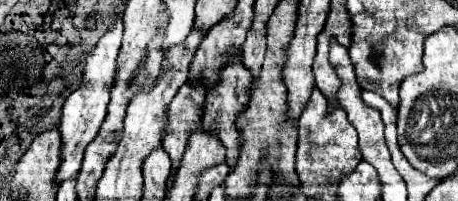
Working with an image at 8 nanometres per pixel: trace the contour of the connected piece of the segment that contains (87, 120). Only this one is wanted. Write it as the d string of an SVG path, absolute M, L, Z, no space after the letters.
M121 16L115 18L113 26L99 38L97 46L87 54L87 64L85 64L85 74L79 90L75 90L65 106L63 106L63 118L61 118L61 170L57 170L57 184L65 178L77 178L81 162L83 162L83 152L87 144L97 136L105 116L107 116L107 104L109 104L109 92L113 86L113 76L117 72L117 56L121 50L121 36L123 36L123 20Z

